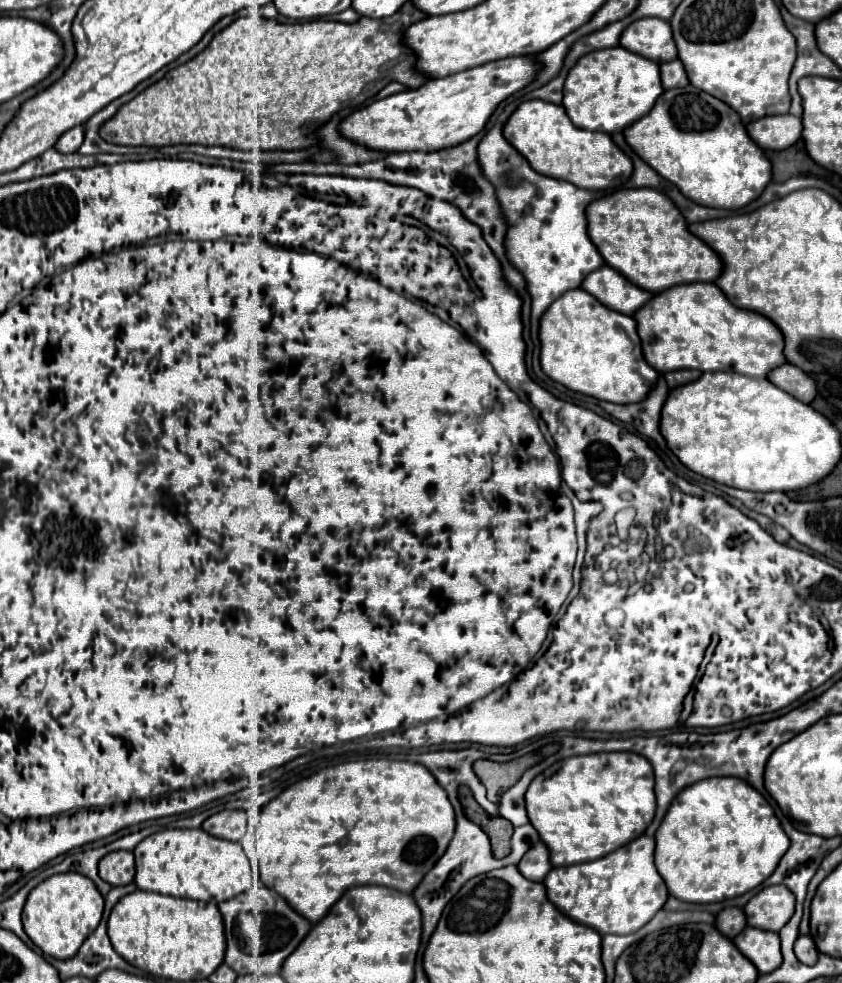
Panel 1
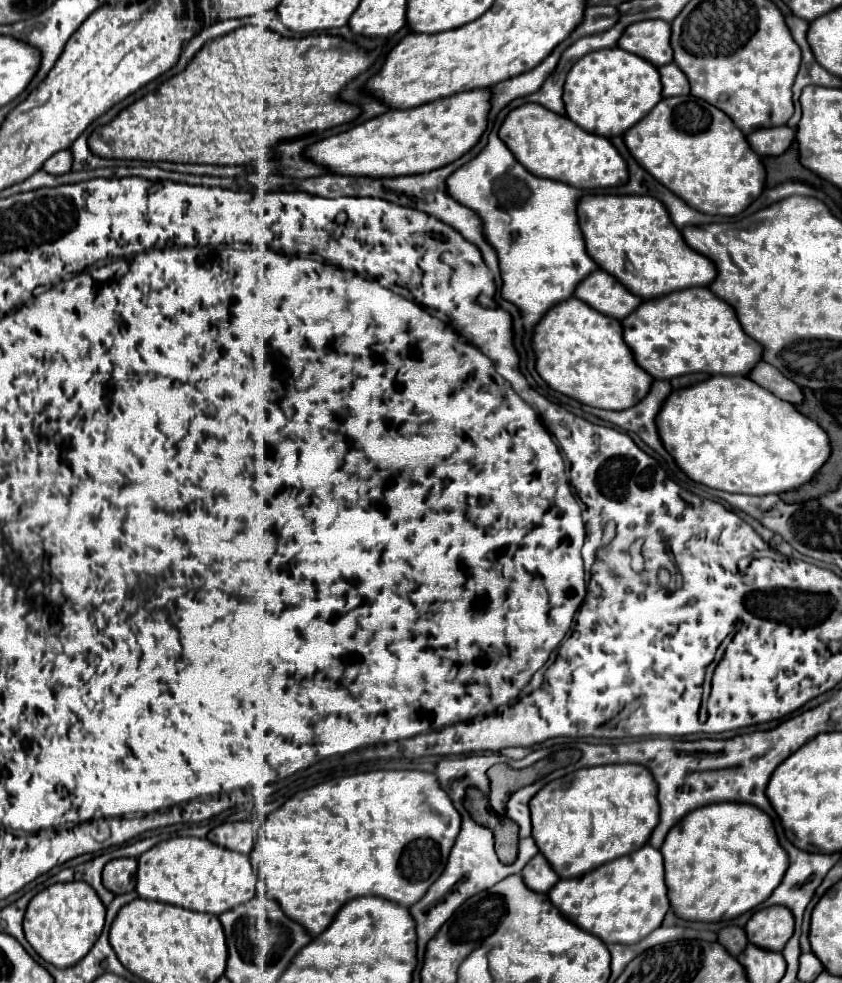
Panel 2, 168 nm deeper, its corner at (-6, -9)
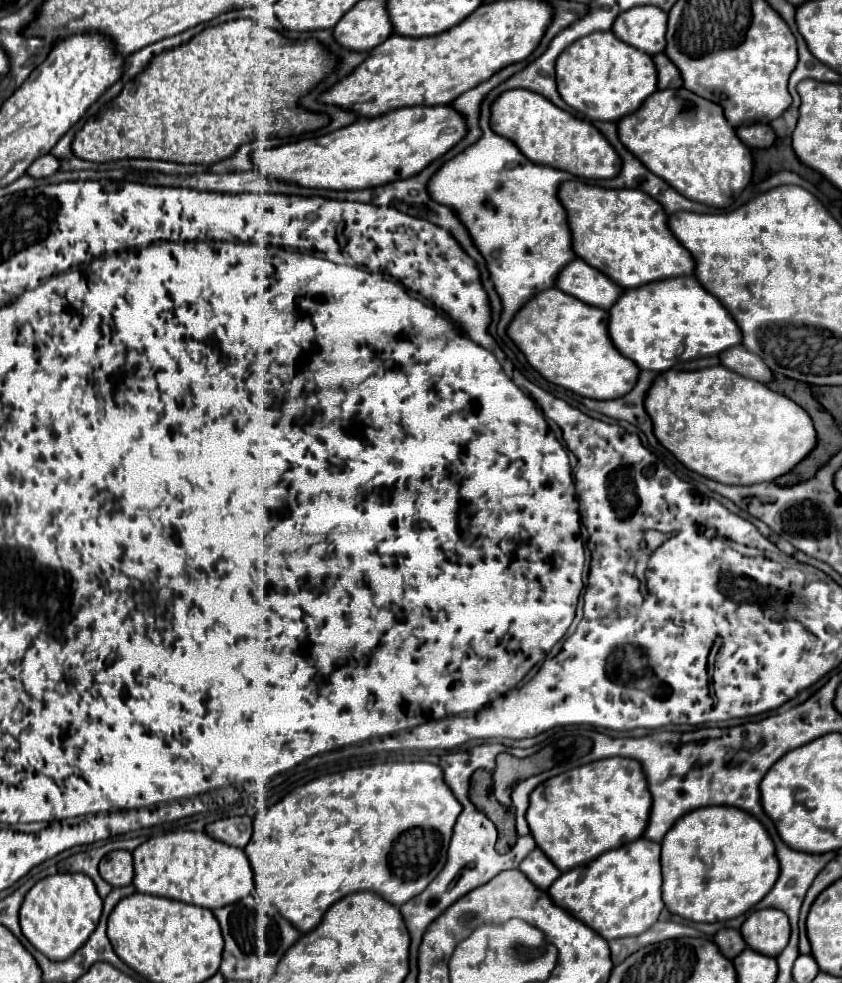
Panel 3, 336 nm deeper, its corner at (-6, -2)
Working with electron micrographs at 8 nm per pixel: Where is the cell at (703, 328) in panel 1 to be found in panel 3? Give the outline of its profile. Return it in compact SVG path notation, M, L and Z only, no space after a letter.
M695 276L655 280L639 288L625 288L609 310L607 324L615 348L641 370L665 372L677 362L715 356L741 344L741 330L723 304L711 296Z

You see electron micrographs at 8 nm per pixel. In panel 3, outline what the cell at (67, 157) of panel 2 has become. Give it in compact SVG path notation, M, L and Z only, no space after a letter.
M45 154L45 156L37 158L37 160L29 166L27 174L29 174L31 178L47 178L47 176L55 174L57 170L59 170L59 160L57 160L55 156L51 156L51 154Z

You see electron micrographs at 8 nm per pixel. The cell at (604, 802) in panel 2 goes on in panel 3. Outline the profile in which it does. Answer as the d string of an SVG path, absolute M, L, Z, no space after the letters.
M603 758L539 784L529 796L527 824L545 856L567 872L643 836L651 804L653 798L637 760Z

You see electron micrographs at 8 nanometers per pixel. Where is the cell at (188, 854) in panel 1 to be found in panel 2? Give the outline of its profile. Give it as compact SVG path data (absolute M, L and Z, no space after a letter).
M171 838L143 853L137 863L137 893L143 899L221 915L223 911L229 911L231 907L237 907L255 895L257 877L253 873L249 855L227 851L225 847L219 847L209 839Z

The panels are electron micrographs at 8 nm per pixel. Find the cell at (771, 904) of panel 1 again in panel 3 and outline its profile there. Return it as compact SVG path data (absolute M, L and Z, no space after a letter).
M765 908L753 912L741 926L741 936L751 950L775 958L789 940L789 918L785 912Z

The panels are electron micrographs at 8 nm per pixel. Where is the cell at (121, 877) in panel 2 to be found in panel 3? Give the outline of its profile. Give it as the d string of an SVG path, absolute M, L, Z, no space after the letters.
M113 850L103 856L99 864L99 874L105 882L115 886L127 886L133 880L133 856L127 850Z

